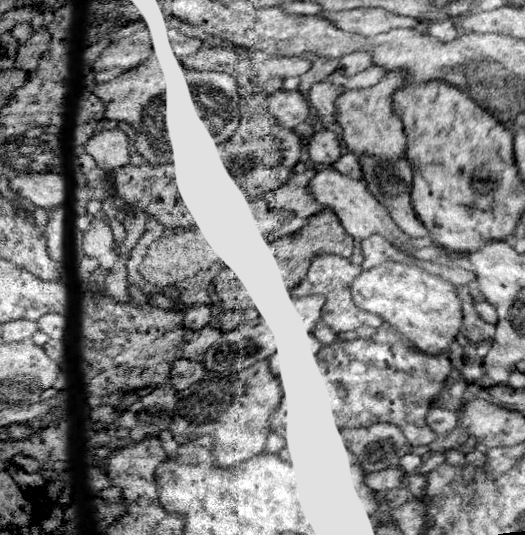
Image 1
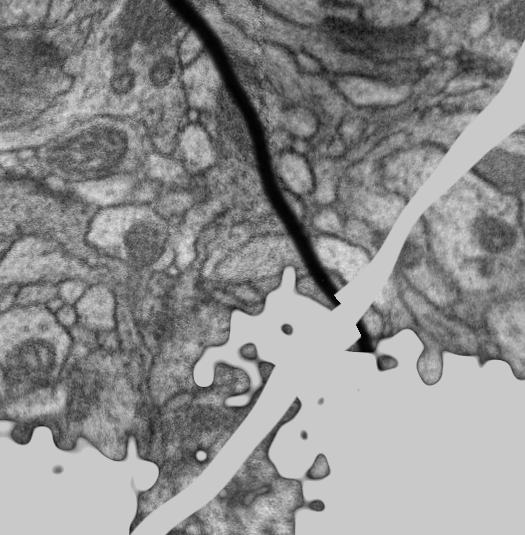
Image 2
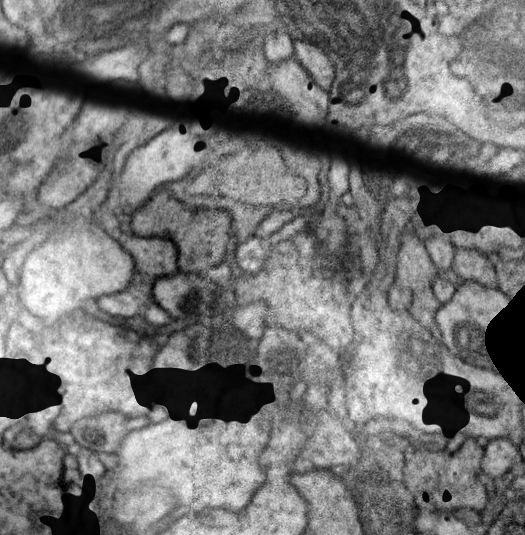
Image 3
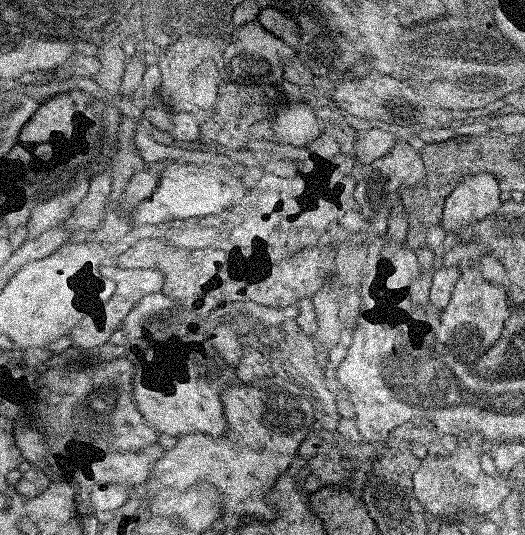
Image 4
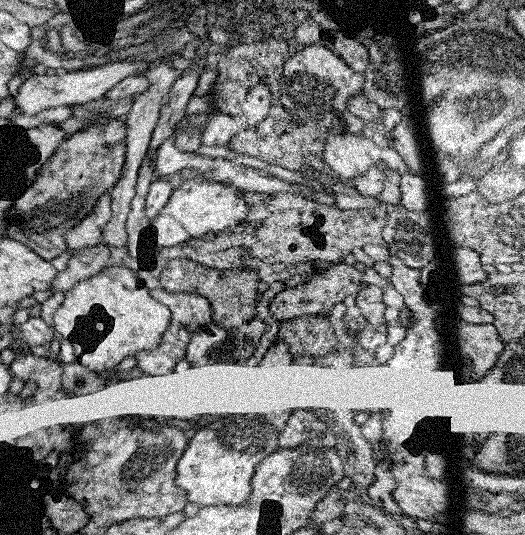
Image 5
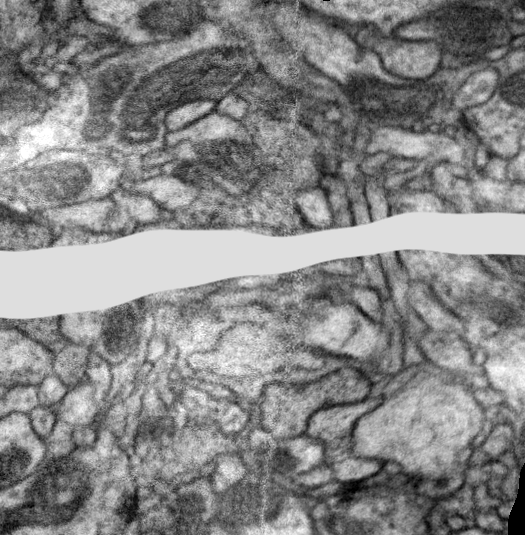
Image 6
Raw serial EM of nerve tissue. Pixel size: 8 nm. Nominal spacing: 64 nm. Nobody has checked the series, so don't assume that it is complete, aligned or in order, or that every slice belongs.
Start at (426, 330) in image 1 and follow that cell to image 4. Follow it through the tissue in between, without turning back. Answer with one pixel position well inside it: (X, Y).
(46, 298)

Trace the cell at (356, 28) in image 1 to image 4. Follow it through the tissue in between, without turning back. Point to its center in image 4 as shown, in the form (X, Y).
(9, 57)

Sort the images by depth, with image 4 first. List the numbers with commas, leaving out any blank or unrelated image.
4, 5, 6, 3, 2, 1

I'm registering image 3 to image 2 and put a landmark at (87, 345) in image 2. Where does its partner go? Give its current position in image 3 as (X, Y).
(420, 315)

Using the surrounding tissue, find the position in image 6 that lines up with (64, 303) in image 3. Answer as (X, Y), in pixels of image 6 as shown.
(416, 467)

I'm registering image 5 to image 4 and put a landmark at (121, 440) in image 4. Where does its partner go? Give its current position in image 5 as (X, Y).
(147, 509)

